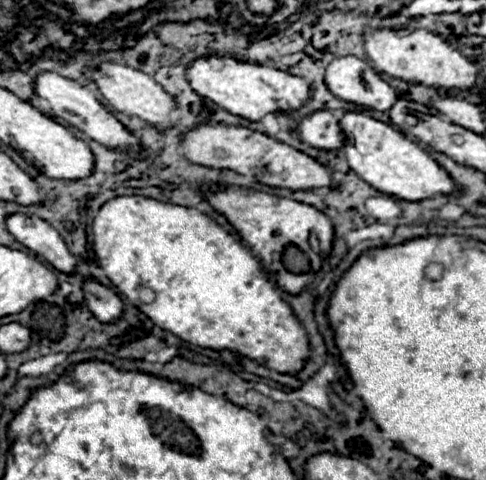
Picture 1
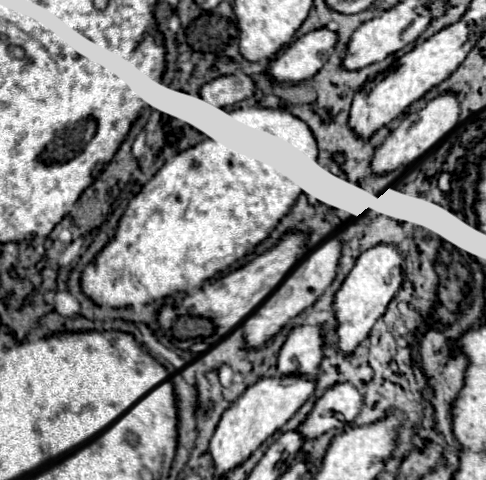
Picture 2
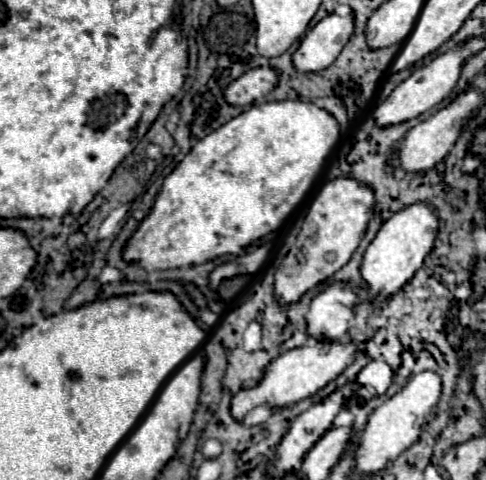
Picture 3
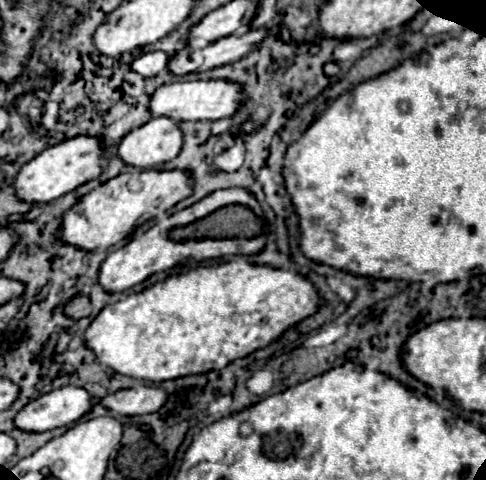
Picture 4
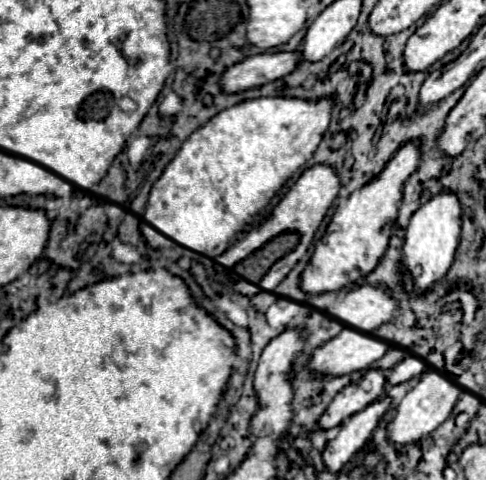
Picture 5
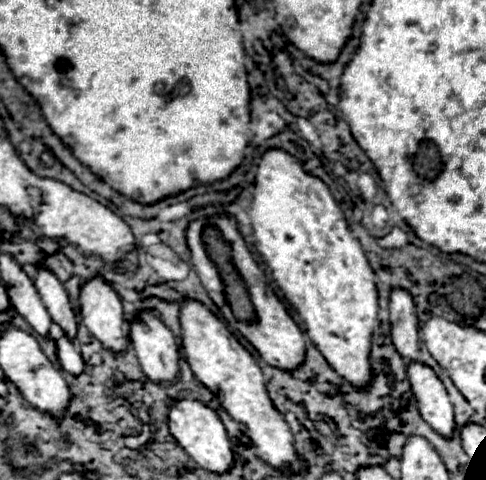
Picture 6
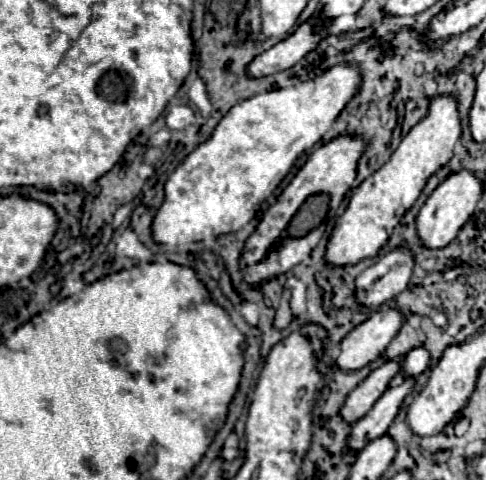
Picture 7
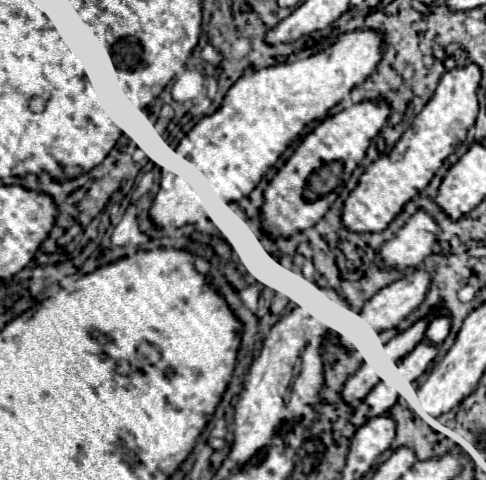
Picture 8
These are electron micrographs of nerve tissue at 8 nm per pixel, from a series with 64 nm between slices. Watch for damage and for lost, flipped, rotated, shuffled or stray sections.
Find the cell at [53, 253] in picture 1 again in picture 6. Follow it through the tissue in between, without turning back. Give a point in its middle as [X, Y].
[437, 412]

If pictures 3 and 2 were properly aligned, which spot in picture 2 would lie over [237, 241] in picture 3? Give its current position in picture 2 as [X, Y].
[195, 275]

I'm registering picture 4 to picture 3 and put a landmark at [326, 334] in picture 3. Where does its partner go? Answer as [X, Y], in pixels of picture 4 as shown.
[178, 121]

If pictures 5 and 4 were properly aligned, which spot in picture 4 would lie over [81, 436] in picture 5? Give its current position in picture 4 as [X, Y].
[451, 150]

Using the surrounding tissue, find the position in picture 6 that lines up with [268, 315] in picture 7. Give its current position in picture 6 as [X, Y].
[164, 240]

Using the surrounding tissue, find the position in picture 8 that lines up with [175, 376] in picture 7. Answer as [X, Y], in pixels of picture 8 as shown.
[164, 370]

